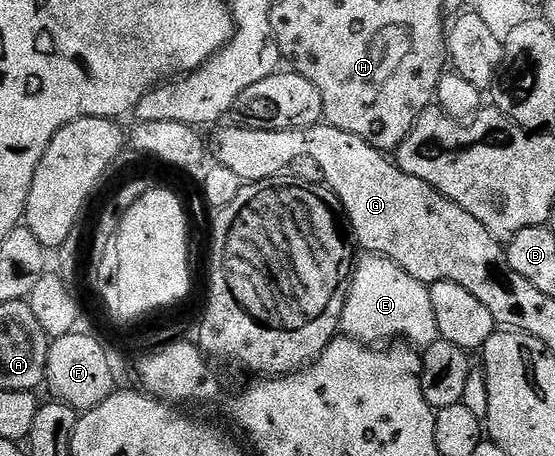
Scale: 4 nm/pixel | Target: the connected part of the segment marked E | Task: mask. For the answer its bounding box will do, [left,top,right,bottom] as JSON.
[340,254,440,348]

